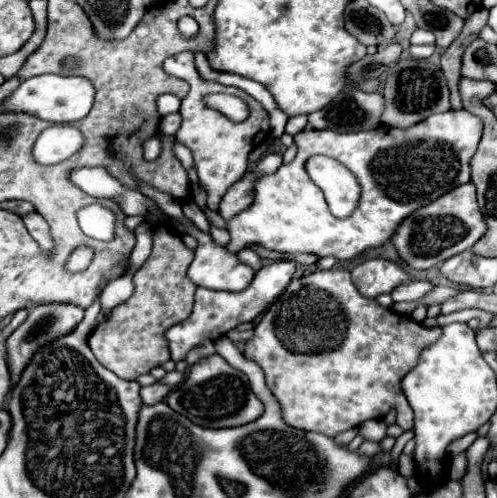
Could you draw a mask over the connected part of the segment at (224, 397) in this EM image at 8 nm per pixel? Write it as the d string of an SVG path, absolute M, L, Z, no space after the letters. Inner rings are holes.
M217 354L193 364L185 382L167 396L167 404L203 428L235 428L249 424L263 414L263 402L253 394L249 378L243 372L231 368Z

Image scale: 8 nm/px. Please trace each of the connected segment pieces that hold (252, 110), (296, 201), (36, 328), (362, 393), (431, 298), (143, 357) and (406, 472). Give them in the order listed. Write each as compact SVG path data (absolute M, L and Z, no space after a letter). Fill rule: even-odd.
M181 52L181 54L175 54L175 56L167 58L163 62L163 70L169 76L181 78L181 80L185 80L191 86L189 96L183 100L181 110L179 110L179 114L183 116L183 122L189 124L189 128L179 128L175 138L177 138L177 142L181 142L183 146L187 146L191 150L193 160L195 160L195 170L199 174L201 188L207 194L207 208L209 210L217 210L217 204L223 198L223 194L237 180L243 178L243 174L247 170L247 156L249 156L249 152L255 150L263 140L269 138L269 132L271 132L271 128L269 128L269 114L247 92L243 92L239 88L233 88L233 86L223 86L219 82L203 80L199 76L197 68L195 68L195 58L193 58L191 52ZM215 92L233 94L233 96L239 96L241 100L245 100L247 106L249 106L249 118L243 120L243 122L233 122L225 114L221 114L219 110L209 108L205 104L205 96L215 94Z
M463 108L433 114L409 128L377 126L359 132L303 130L295 136L299 146L297 156L275 174L261 176L253 188L253 204L227 222L231 234L227 250L237 252L245 246L259 244L277 252L313 252L317 256L349 260L367 248L381 246L391 238L403 216L469 182L469 160L479 146L481 132L481 118ZM317 154L347 164L357 176L361 196L351 216L335 218L321 188L309 178L305 162Z
M37 304L29 310L29 316L27 320L17 328L17 332L13 332L9 338L7 338L7 368L9 368L9 374L11 374L11 388L19 382L23 370L27 368L27 364L31 362L33 354L49 344L51 340L57 340L61 336L67 336L69 332L73 332L73 328L77 328L77 324L83 320L83 308L77 306L77 304Z
M317 270L309 276L303 276L299 280L291 280L289 286L285 288L285 292L269 306L269 310L263 314L261 322L255 326L255 334L251 340L247 340L245 344L245 358L247 360L255 360L263 374L265 374L265 382L267 382L267 388L271 390L271 394L277 398L279 406L281 406L281 414L283 414L283 420L285 424L289 424L291 428L299 428L299 430L307 430L307 432L319 432L319 434L325 434L325 436L335 436L347 428L357 428L359 424L363 424L365 420L371 420L371 418L381 418L387 416L391 410L397 412L397 424L403 428L403 430L411 430L413 428L413 410L409 408L403 392L401 392L401 378L413 368L413 364L417 364L417 356L421 352L421 348L433 344L437 340L437 336L441 336L441 328L435 326L435 328L427 328L423 324L417 324L411 316L403 316L403 314L397 314L395 310L389 310L389 308L383 308L379 306L375 300L371 298L365 298L357 292L357 288L353 286L351 282L351 276L349 276L349 270Z
M437 286L437 288L423 300L423 304L425 304L425 306L429 306L429 304L441 304L443 300L451 298L453 294L457 294L457 288L443 288L443 286Z
M164 227L156 231L148 259L133 274L135 294L113 308L111 324L105 324L89 336L89 348L95 358L123 380L135 380L169 360L163 330L189 316L193 308L193 294L197 290L197 286L187 278L187 268L193 262L193 250L189 250L179 236L172 234L173 231ZM153 260L165 260L165 264L153 264Z
M401 454L399 458L399 474L405 476L405 478L411 478L415 474L415 464L413 464L413 458L407 456L407 454Z

